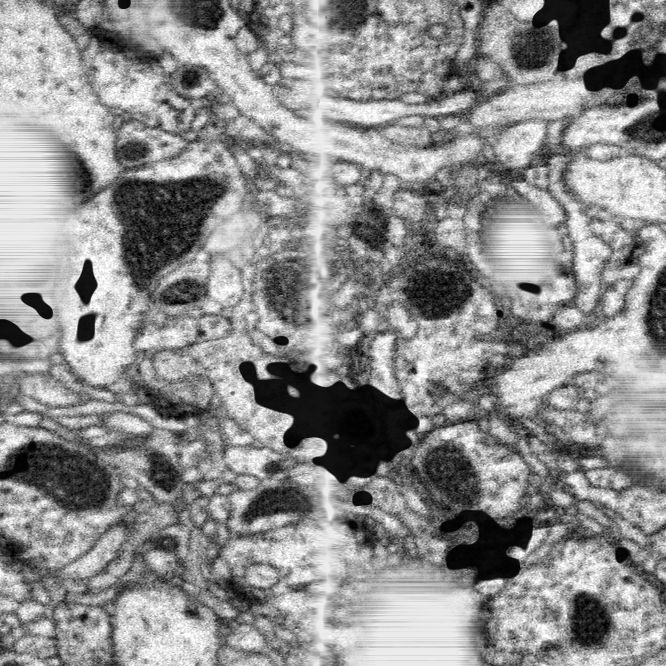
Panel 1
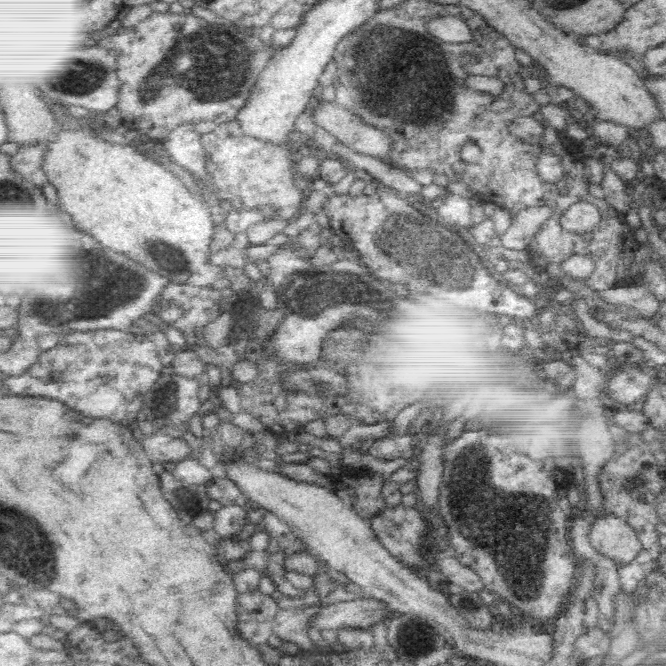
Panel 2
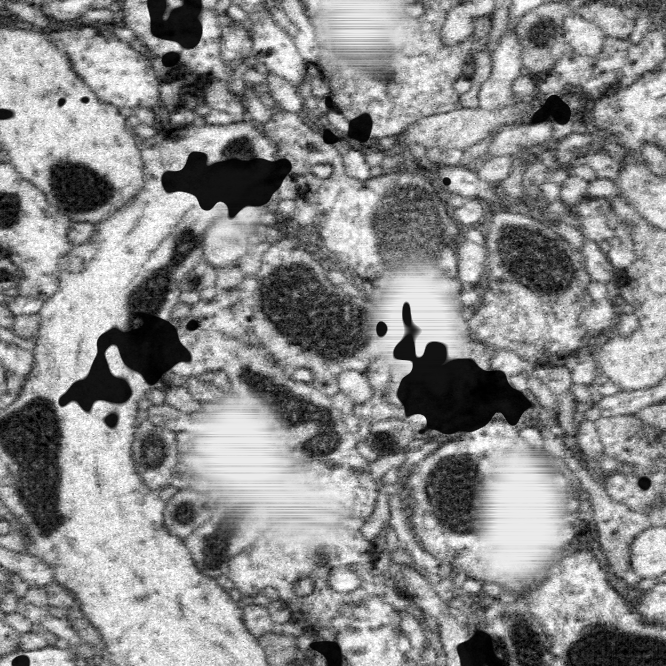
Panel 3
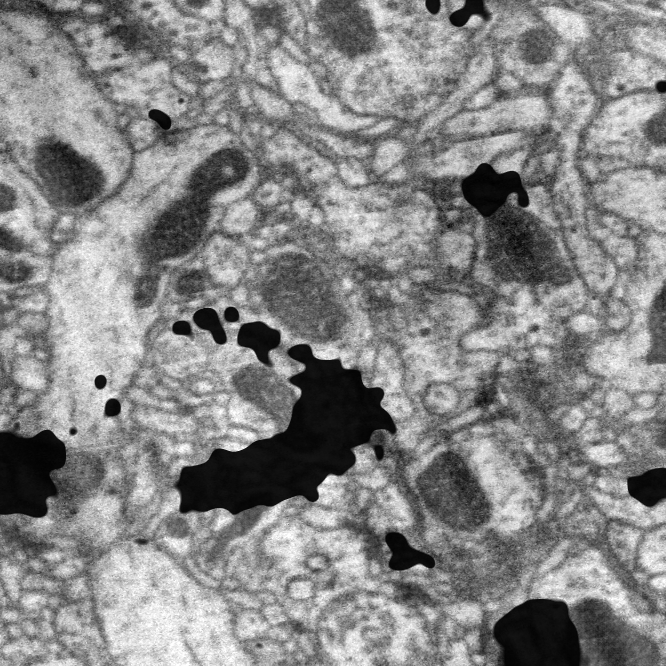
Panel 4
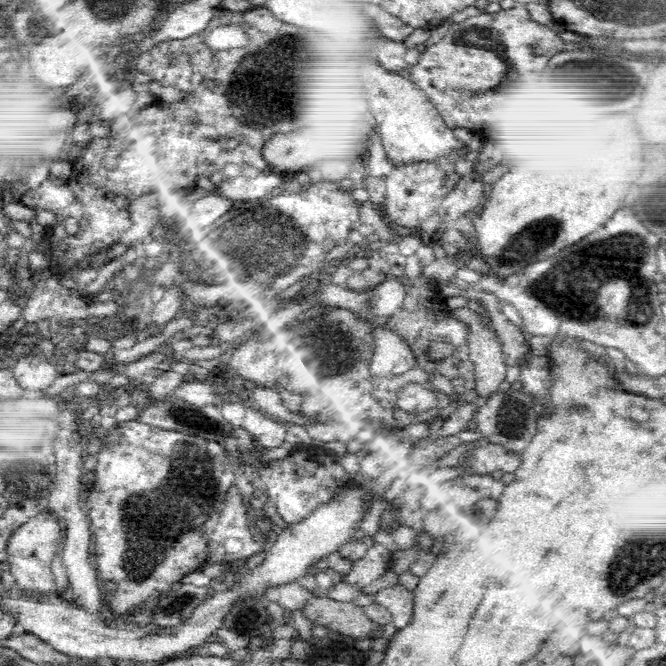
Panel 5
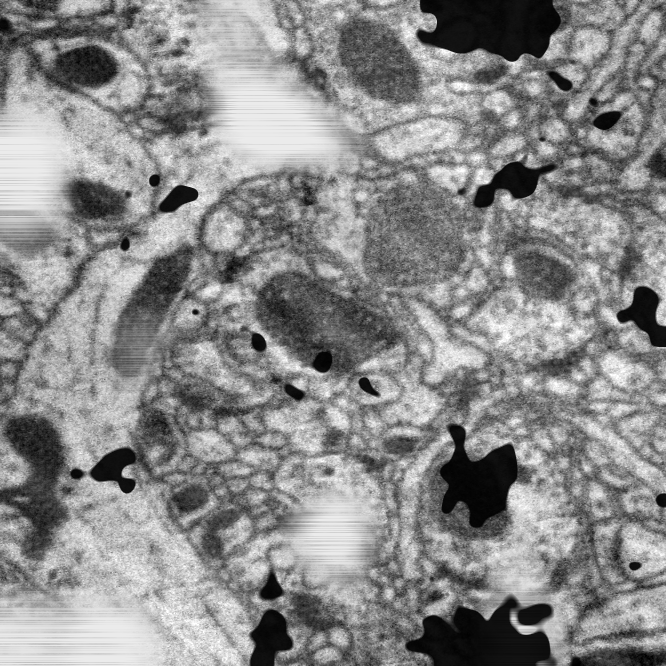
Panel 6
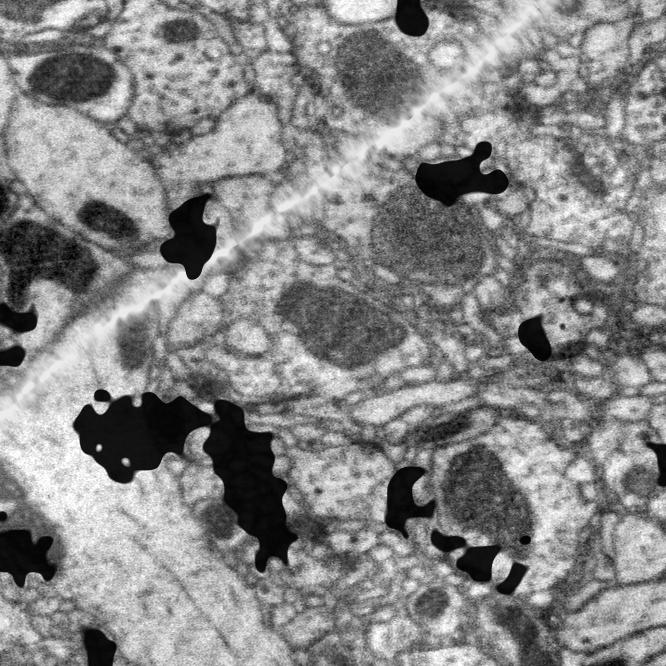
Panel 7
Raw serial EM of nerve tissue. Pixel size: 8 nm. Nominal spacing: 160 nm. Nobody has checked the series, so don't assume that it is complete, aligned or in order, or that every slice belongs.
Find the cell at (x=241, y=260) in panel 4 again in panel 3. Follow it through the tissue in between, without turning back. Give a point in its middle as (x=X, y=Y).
(x=225, y=242)

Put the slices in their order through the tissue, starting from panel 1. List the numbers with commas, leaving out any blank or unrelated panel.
1, 4, 3, 6, 7, 5, 2

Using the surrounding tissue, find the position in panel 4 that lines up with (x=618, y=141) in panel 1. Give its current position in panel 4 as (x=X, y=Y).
(x=618, y=149)

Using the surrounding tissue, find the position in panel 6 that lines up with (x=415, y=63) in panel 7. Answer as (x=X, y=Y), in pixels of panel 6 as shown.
(x=423, y=56)

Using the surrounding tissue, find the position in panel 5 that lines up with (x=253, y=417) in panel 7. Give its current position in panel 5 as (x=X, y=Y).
(x=426, y=431)

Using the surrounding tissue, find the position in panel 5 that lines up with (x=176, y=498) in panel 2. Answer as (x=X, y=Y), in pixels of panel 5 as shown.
(x=494, y=506)

